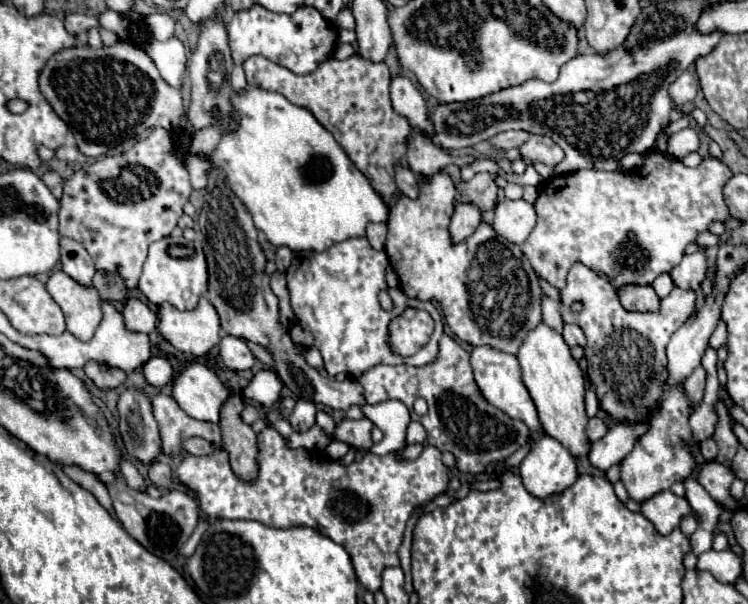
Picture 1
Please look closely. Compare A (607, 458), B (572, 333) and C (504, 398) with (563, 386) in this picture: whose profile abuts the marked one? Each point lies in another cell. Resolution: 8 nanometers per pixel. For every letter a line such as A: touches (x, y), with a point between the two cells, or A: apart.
A: touches (589, 450)
B: touches (565, 341)
C: touches (529, 394)

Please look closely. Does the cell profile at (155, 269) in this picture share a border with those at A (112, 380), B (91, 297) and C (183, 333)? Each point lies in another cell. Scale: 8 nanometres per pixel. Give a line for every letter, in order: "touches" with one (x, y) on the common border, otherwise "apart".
A: apart
B: apart
C: touches (179, 309)

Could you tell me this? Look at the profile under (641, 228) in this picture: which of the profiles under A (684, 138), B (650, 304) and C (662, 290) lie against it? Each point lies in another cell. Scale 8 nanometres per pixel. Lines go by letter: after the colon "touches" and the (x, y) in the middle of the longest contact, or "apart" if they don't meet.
A: touches (674, 158)
B: touches (634, 285)
C: touches (657, 276)

